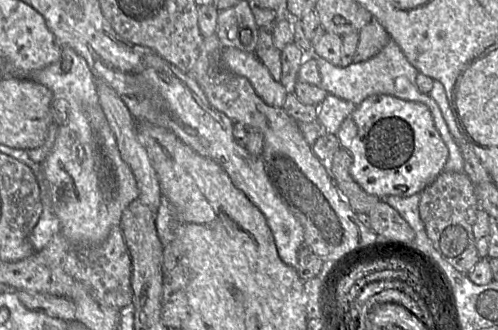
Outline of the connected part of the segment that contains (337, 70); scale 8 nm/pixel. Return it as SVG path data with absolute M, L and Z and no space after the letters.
M389 39L388 43L377 55L364 62L353 62L346 67L340 67L323 58L317 58L317 64L321 75L319 86L328 94L351 101L356 105L371 95L390 95L403 100L425 104L429 108L435 127L449 151L449 157L443 171L463 172L463 156L449 131L438 104L428 94L421 93L418 90L416 85L418 70L409 63L395 41Z

